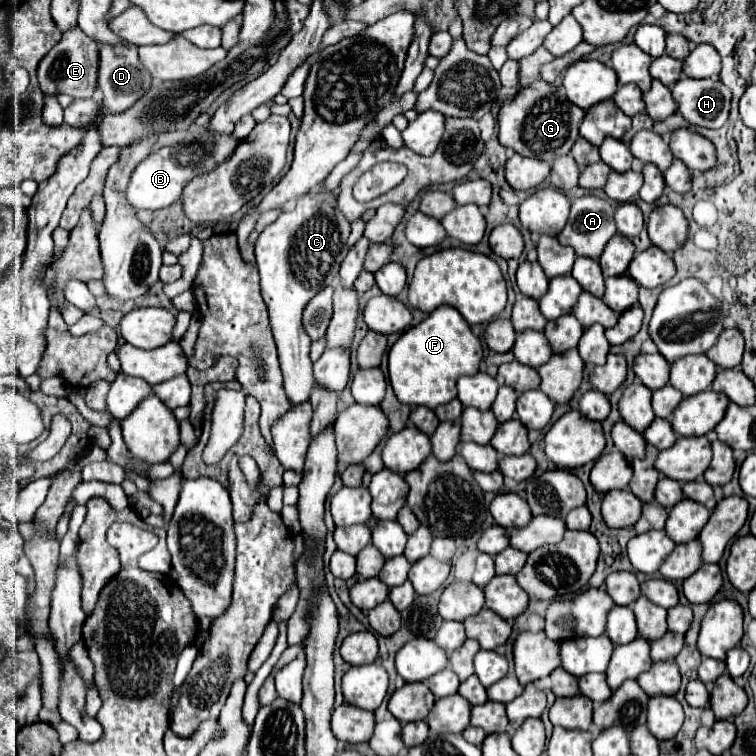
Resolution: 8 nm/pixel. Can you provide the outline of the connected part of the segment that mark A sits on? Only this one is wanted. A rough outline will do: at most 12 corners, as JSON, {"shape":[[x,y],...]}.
{"shape":[[598,196],[572,200],[558,242],[598,260],[616,234],[614,206]]}

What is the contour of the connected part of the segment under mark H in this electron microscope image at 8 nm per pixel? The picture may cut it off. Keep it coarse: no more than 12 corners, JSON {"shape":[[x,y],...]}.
{"shape":[[712,78],[672,86],[678,112],[694,126],[720,128],[732,92]]}

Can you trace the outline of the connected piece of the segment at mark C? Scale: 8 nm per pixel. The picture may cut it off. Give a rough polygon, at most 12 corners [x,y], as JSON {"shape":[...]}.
{"shape":[[304,194],[256,240],[292,406],[314,388],[306,304],[340,270],[350,222]]}

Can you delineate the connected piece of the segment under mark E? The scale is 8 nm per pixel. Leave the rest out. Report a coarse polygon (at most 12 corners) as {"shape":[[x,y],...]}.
{"shape":[[78,26],[42,58],[44,94],[92,98],[98,42]]}

